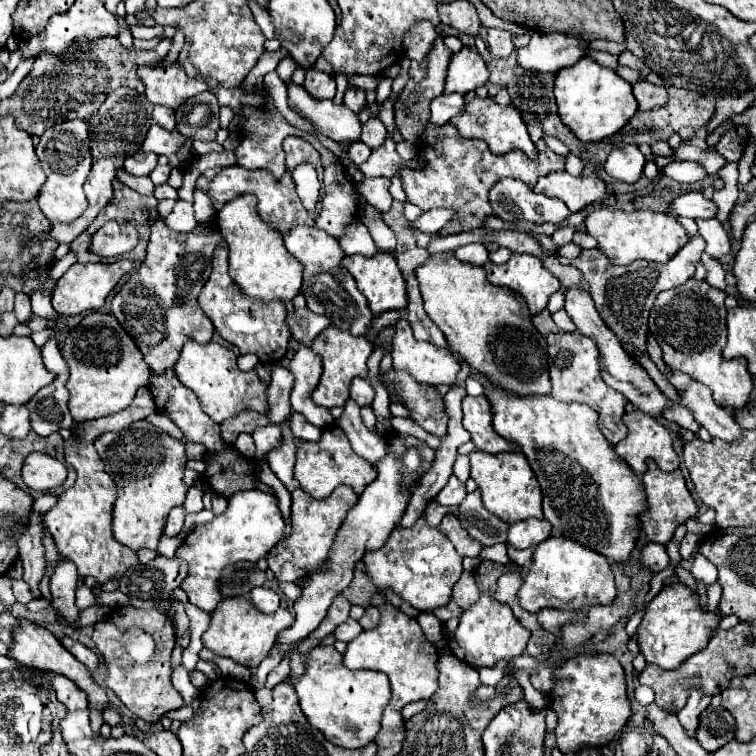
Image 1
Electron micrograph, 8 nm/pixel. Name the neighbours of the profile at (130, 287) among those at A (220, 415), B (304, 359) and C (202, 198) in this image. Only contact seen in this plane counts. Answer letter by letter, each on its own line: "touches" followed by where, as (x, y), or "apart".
A: touches (185, 343)
B: apart
C: touches (207, 222)

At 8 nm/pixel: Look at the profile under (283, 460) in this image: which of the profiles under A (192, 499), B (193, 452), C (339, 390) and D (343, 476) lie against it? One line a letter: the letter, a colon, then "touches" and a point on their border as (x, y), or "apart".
A: apart
B: apart
C: apart
D: touches (294, 464)

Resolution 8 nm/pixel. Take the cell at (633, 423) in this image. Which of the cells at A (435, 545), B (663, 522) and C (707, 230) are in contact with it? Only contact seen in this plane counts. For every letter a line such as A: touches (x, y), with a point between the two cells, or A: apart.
A: apart
B: touches (657, 466)
C: apart

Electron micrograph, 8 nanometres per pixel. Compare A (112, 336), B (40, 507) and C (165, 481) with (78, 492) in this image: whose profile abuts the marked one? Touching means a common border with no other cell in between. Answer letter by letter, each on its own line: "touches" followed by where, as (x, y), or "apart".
A: touches (114, 412)
B: touches (51, 507)
C: touches (113, 481)

